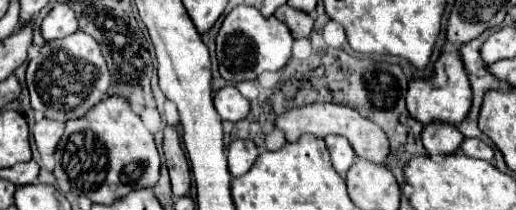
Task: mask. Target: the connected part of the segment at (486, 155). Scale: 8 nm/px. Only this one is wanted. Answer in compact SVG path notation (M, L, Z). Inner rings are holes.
M463 139L461 151L463 151L467 157L473 157L473 159L493 161L493 149L491 149L487 143L483 143L481 139Z

